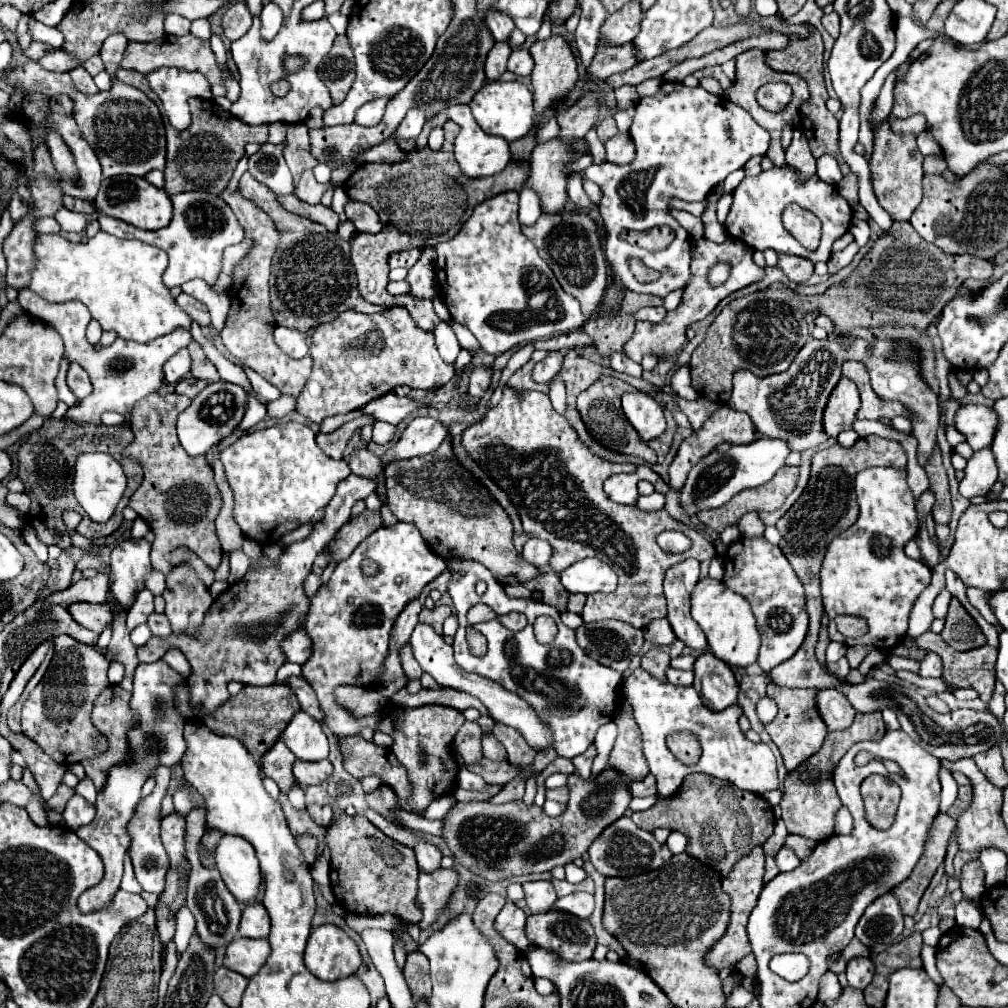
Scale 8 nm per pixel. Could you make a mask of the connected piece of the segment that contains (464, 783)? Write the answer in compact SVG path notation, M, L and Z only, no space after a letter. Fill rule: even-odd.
M462 767L462 769L460 769L460 773L458 773L458 785L460 785L462 789L482 791L482 789L486 787L486 781L484 781L482 777L478 777L478 775L470 773L470 771L466 771L466 769Z

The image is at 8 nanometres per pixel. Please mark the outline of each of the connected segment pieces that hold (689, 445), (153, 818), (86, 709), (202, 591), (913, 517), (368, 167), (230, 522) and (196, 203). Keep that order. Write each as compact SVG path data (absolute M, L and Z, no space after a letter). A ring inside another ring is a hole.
M720 407L718 411L714 411L710 415L710 419L698 431L694 431L690 437L686 437L680 443L680 449L678 449L674 461L670 463L670 469L668 469L668 473L670 473L670 489L674 489L674 491L682 489L692 465L698 459L702 459L704 455L708 455L720 443L750 443L750 441L756 441L760 437L762 435L754 429L754 425L752 425L752 421L750 421L750 417L746 413L740 413L740 411L734 411L734 409L728 409L728 407Z
M158 779L154 793L138 805L136 815L128 825L130 845L136 845L132 851L132 863L134 863L136 879L142 885L142 889L148 893L162 893L164 891L164 879L166 879L166 871L168 871L168 863L170 863L168 855L162 847L162 841L160 841L160 803L162 803L162 797L164 797L168 785L168 782L162 781L160 783L160 779Z
M68 635L56 637L54 645L56 651L46 675L24 703L22 733L36 741L56 763L72 765L106 751L106 739L98 735L90 713L94 699L110 685L106 677L108 661L94 647L78 643Z
M180 561L166 575L166 589L162 593L166 601L166 617L172 623L172 631L194 631L202 625L204 613L212 605L212 595L202 579L194 573L188 561Z
M870 467L860 471L856 475L856 499L860 505L858 521L828 545L828 551L824 555L824 563L820 569L821 594L824 597L824 609L828 615L828 637L844 645L874 645L886 651L898 645L902 635L906 635L910 609L916 597L922 593L922 589L928 587L932 571L926 563L910 559L904 553L906 541L914 539L914 535L918 533L918 515L916 515L912 491L906 483L906 471L898 471L890 467ZM838 613L864 617L868 625L868 633L856 639L848 639L842 633L838 633L834 623L834 617Z
M448 121L444 125L444 145L440 151L432 153L432 163L414 163L414 149L406 153L406 159L400 163L364 163L356 169L356 173L346 181L344 189L350 199L370 203L378 213L384 229L378 235L356 233L350 241L352 245L352 263L358 273L358 289L360 295L374 305L388 305L394 307L402 303L412 313L416 325L424 331L434 331L434 323L438 315L434 313L432 301L414 297L414 295L390 295L386 291L388 285L388 259L392 253L420 247L436 247L438 241L452 239L462 223L470 217L472 209L482 201L506 193L506 191L520 191L528 179L528 163L514 163L510 161L508 167L494 175L482 179L470 179L462 175L458 163L452 157L452 143L458 135L458 125Z
M220 451L216 453L216 459L214 459L214 481L222 493L222 499L224 499L224 505L222 505L222 511L216 519L216 531L218 531L218 539L220 539L220 545L226 553L234 551L234 549L240 549L242 547L242 541L244 541L244 535L238 527L238 523L234 521L232 517L232 509L234 509L234 497L232 497L232 489L226 481L226 475L224 475L224 467L222 467L222 461L220 461Z
M192 191L192 193L178 193L170 197L170 201L174 203L174 217L170 225L164 229L152 233L104 215L100 215L98 219L100 229L118 239L138 239L142 243L150 243L164 249L170 257L168 269L164 271L166 287L176 287L190 279L204 279L212 287L222 271L222 251L228 245L236 245L244 239L242 225L238 223L232 209L218 195L210 195L206 191Z

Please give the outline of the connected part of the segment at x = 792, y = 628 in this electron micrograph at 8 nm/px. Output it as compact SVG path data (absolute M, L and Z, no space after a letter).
M740 537L724 555L722 581L734 593L746 597L752 605L762 637L762 647L756 659L762 671L770 671L772 667L790 659L806 637L808 613L804 605L804 587L792 571L788 559L782 555L780 547L768 543L766 537Z

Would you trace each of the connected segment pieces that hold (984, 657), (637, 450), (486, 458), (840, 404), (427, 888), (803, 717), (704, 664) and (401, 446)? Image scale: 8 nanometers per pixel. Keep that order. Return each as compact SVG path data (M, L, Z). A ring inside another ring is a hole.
M926 631L924 635L920 637L914 637L914 643L926 651L934 651L942 657L942 663L944 663L944 669L942 669L942 681L948 685L950 691L954 689L962 689L962 687L972 687L980 693L980 699L984 703L990 701L992 693L994 693L994 665L996 665L996 655L998 651L990 645L984 645L984 647L978 647L978 649L972 649L972 651L966 651L966 653L960 653L960 651L954 651L952 647L948 647L940 635L932 633L932 631Z
M602 377L600 381L596 381L594 385L590 385L586 389L586 393L582 393L582 397L578 399L584 399L584 405L580 401L576 401L576 409L588 429L588 433L606 449L610 451L616 451L616 453L622 453L622 455L634 455L634 457L640 457L644 459L646 463L654 465L656 463L656 453L652 447L648 447L648 443L642 443L642 439L638 439L638 433L634 431L634 427L630 427L626 415L622 415L622 405L620 405L620 399L624 393L630 393L630 391L636 391L634 387L630 387L628 383L616 379L616 377Z
M506 385L500 403L494 405L486 413L484 421L470 425L464 431L462 441L464 441L464 447L470 451L470 455L478 463L482 463L484 469L492 475L492 479L510 495L512 503L516 505L518 513L520 513L524 531L530 537L546 539L554 547L554 555L550 559L550 567L554 571L560 573L584 557L596 557L596 559L614 567L614 571L618 573L618 589L614 593L606 593L606 595L602 595L601 592L587 595L586 605L582 611L584 621L620 619L620 621L630 623L636 629L644 629L650 621L666 617L666 599L662 593L662 581L664 581L666 569L688 559L688 557L704 561L704 559L712 559L716 555L714 545L706 537L702 537L696 529L672 519L664 509L640 511L638 507L620 505L620 503L610 501L602 489L604 481L614 473L634 473L636 471L634 465L612 465L612 463L592 455L588 451L588 447L584 447L578 441L574 429L566 423L566 419L554 411L546 393L516 391ZM666 529L680 529L686 537L690 537L692 547L680 555L664 553L656 543L656 535Z
M842 377L836 389L832 391L826 411L824 411L824 429L830 437L838 437L842 431L852 429L856 411L860 407L860 394L854 387L854 381Z
M440 869L434 873L422 873L418 877L418 901L424 917L436 917L448 903L452 891L458 885L458 873L454 869Z
M776 683L768 685L768 695L778 703L778 715L774 721L766 723L766 731L770 733L772 741L782 753L784 765L788 771L794 771L802 761L806 761L810 755L814 755L828 733L826 723L822 723L822 717L818 715L816 707L816 695L820 689L784 689Z
M702 653L694 663L698 691L712 711L722 711L736 703L738 683L732 669L712 653Z
M430 415L414 417L402 431L396 445L390 447L384 453L384 457L380 459L382 471L392 461L412 459L412 457L420 457L420 455L436 451L438 445L446 439L446 435L448 435L448 427L440 421L436 421L434 417L430 417Z

